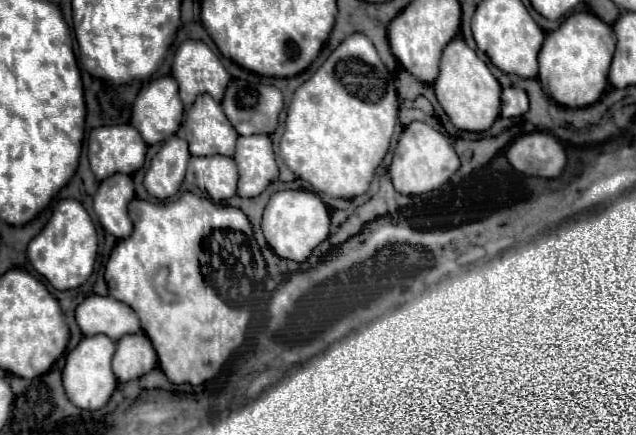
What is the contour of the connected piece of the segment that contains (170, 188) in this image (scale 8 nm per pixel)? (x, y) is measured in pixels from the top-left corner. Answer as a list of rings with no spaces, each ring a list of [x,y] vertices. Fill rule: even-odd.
[[[177,135],[169,137],[161,151],[151,159],[151,167],[145,175],[145,189],[149,195],[157,199],[173,197],[185,179],[189,157],[187,141]]]

